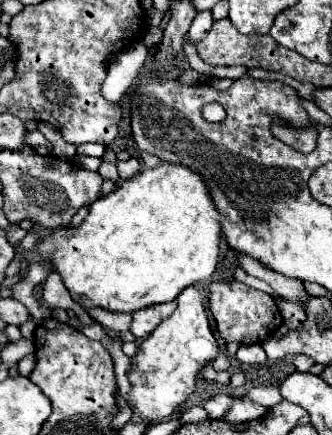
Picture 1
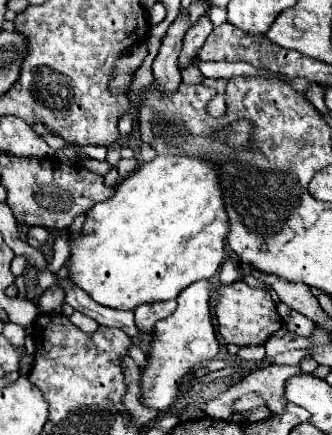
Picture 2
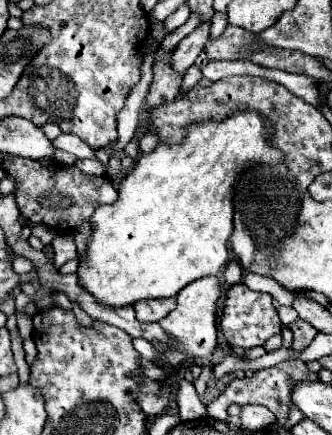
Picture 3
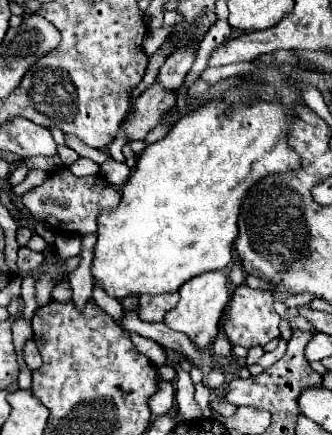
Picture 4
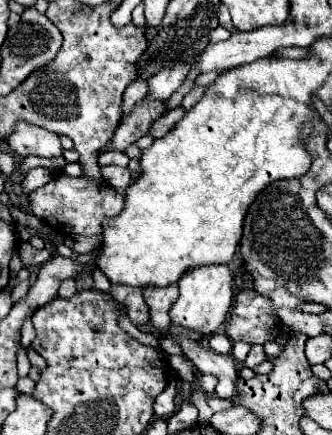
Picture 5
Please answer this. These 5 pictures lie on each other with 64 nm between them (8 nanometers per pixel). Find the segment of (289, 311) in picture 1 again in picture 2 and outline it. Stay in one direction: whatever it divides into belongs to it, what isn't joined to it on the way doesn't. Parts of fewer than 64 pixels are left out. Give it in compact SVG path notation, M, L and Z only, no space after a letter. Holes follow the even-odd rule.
M294 310L290 314L290 318L286 320L286 328L292 330L292 332L296 332L296 334L300 334L300 336L310 336L314 332L312 320L308 320L306 316L302 316L302 314L294 312Z

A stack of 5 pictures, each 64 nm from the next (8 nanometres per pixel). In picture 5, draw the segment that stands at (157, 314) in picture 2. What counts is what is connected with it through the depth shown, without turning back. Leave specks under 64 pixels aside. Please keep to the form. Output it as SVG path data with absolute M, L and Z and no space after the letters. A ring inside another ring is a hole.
M170 284L164 288L156 288L156 286L144 288L144 300L150 306L152 326L158 332L166 332L170 328L168 310L176 302L176 298L178 298L178 286L176 284Z

